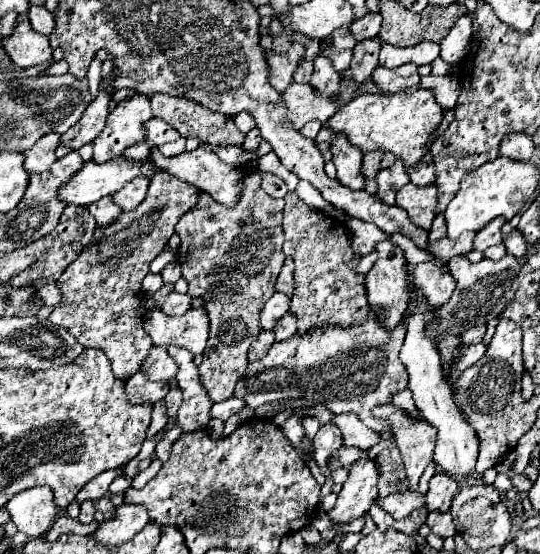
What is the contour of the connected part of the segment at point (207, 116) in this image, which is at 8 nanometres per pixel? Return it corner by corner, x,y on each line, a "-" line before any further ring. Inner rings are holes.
156,93
150,97
150,105
152,105
154,117
166,121
176,131
180,131
184,137
196,137
202,143
210,143
210,145
236,145
236,147
240,147
244,143
244,133
240,133
240,129
234,125
232,117
210,111
208,107
202,107
200,103
194,103
186,97
170,97
170,95

